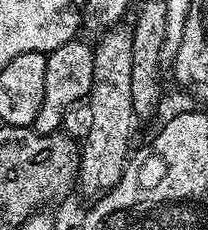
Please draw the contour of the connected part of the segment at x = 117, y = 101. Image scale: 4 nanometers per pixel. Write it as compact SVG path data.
M126 26L105 29L98 44L93 45L94 69L88 97L90 129L86 144L81 145L78 160L77 187L89 198L97 198L117 186L128 163L130 135L136 117L132 106L132 31Z

